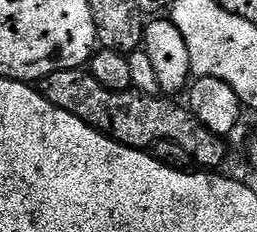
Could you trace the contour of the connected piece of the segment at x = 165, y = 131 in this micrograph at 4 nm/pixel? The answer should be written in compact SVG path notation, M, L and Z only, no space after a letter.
M63 69L39 81L41 96L51 105L79 117L89 127L125 149L152 149L159 141L175 141L187 149L190 160L201 169L221 169L228 157L226 140L211 133L199 117L195 117L184 102L172 103L172 98L142 95L140 91L103 89L85 69Z

